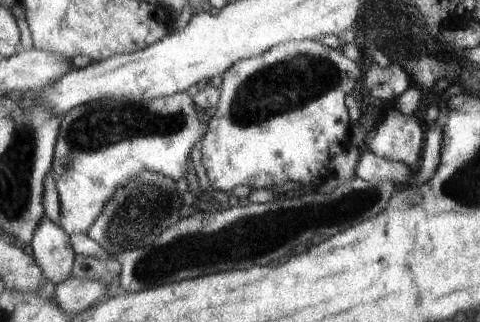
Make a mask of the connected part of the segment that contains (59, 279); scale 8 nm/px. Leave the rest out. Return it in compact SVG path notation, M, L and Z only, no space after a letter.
M47 216L41 218L30 245L34 260L43 270L46 280L58 285L72 277L76 253L71 247L70 237Z

